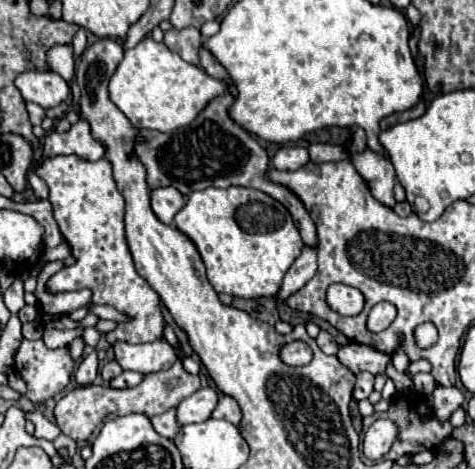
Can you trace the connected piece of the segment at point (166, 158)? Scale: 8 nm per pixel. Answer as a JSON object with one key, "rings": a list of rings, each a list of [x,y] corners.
{"rings":[[[225,93],[223,97],[213,99],[201,115],[185,129],[173,131],[173,133],[161,133],[161,131],[149,131],[141,129],[139,141],[135,147],[135,153],[147,167],[147,183],[151,189],[163,187],[163,185],[175,185],[185,197],[193,191],[207,189],[207,187],[253,187],[259,191],[265,191],[273,199],[277,199],[281,205],[287,207],[287,211],[293,215],[293,221],[297,223],[297,229],[301,233],[301,239],[307,247],[317,245],[317,231],[315,223],[311,221],[309,213],[305,211],[303,203],[283,185],[275,185],[265,179],[269,157],[261,145],[249,137],[249,133],[237,125],[231,115],[229,107],[233,105],[233,97]]]}

